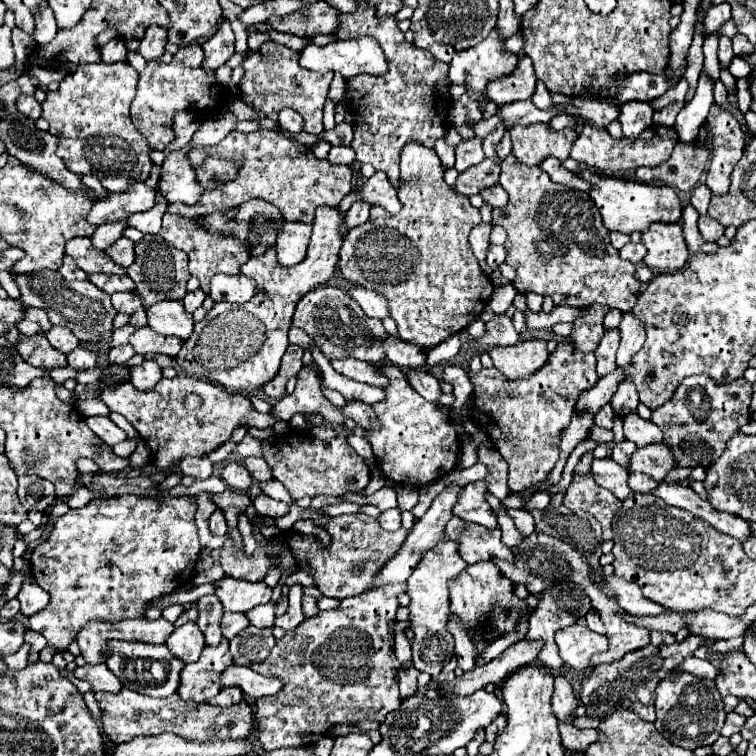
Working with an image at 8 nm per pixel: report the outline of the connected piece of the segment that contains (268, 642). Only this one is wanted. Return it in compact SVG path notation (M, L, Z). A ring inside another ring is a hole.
M246 627L238 637L230 641L230 653L236 663L250 665L254 661L264 661L274 647L276 639L272 635L272 629L260 629L260 627Z

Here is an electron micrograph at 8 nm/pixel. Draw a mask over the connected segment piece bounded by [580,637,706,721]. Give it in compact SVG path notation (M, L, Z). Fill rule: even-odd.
M686 637L684 641L676 641L672 645L664 645L664 649L658 645L646 645L638 651L626 653L620 661L608 663L608 665L598 665L594 667L582 681L582 691L580 691L580 701L586 705L586 715L604 719L610 713L622 711L622 709L632 709L638 717L644 721L654 721L654 689L660 679L664 679L672 669L676 669L686 657L692 657L698 647L706 637Z

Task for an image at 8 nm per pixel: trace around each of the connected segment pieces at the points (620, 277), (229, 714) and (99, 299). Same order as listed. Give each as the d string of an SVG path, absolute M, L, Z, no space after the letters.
M508 155L500 163L500 185L508 191L510 201L504 209L492 211L492 223L500 225L508 233L508 241L504 247L508 249L506 263L514 267L516 279L512 281L520 293L540 293L552 297L556 305L568 307L586 307L592 303L610 305L620 311L632 311L634 303L640 295L640 281L636 279L636 265L624 261L618 255L618 249L610 245L608 229L602 223L598 207L594 205L592 197L584 191L566 189L566 185L554 183L542 169L526 167L516 161L514 155Z
M126 687L120 689L120 693L96 693L96 699L102 707L102 731L114 741L130 741L138 735L154 735L162 731L170 731L174 735L180 735L184 739L192 741L208 741L208 739L244 739L250 735L254 727L254 713L252 705L248 701L240 701L232 707L218 707L212 703L204 705L186 705L178 693L166 699L152 699L142 693L134 693Z
M42 271L42 273L32 273L32 275L16 275L14 281L20 287L22 293L22 303L30 307L40 307L46 309L50 315L50 321L54 325L70 329L80 345L90 345L94 351L104 355L110 349L110 339L114 331L114 317L118 311L114 309L110 295L90 281L66 281L58 271Z

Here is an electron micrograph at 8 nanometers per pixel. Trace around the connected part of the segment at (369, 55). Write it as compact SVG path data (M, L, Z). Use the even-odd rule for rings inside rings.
M356 37L356 39L344 39L344 41L336 41L324 47L318 45L308 45L302 53L300 53L300 65L310 69L310 71L318 71L318 73L326 73L326 71L336 71L340 73L344 79L368 73L368 75L376 75L380 77L382 73L386 73L388 65L386 65L386 57L384 51L380 49L378 41L374 37Z

